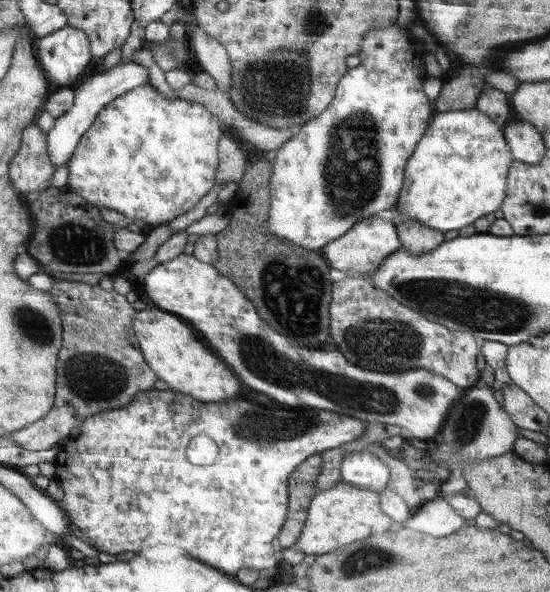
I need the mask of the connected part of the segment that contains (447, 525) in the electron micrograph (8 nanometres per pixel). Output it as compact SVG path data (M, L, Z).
M436 497L435 500L428 502L424 501L418 509L415 509L411 518L408 518L402 526L409 526L425 534L433 534L437 538L453 534L457 528L463 528L471 522L455 512L443 498Z

